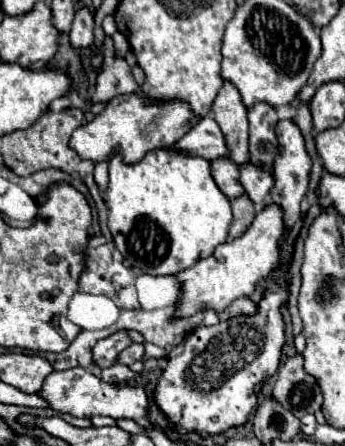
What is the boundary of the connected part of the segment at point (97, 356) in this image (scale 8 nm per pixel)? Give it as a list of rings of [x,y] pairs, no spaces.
[[[120,330],[120,332],[114,332],[112,336],[96,342],[96,346],[92,348],[92,358],[94,358],[94,364],[98,364],[100,368],[108,368],[112,364],[116,364],[116,356],[128,348],[132,344],[130,336]]]

